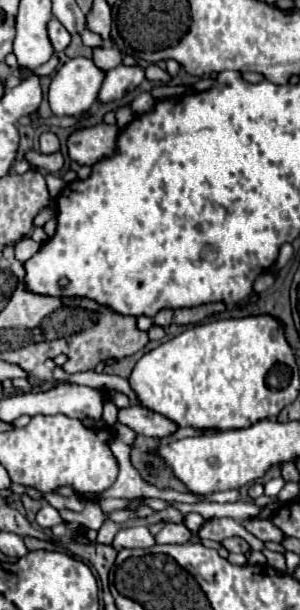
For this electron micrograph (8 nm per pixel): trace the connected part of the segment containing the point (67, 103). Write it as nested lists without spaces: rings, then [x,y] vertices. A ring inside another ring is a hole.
[[[77,57],[67,61],[53,75],[49,87],[49,105],[55,117],[81,115],[97,99],[103,71],[95,67],[91,59]]]

